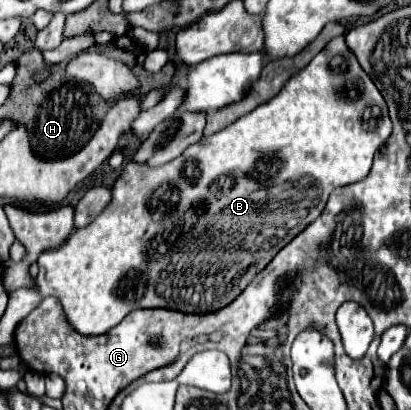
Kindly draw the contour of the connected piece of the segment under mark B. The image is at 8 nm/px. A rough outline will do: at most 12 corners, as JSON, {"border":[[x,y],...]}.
{"border":[[333,38],[37,260],[85,336],[219,310],[369,174]]}

